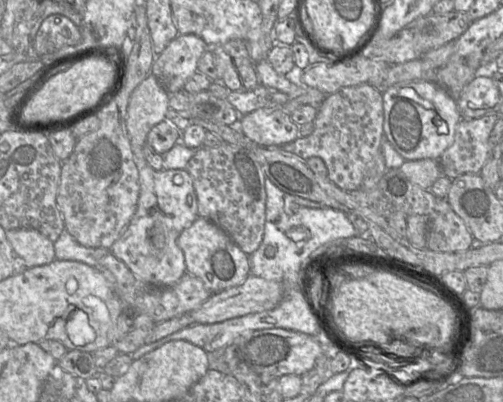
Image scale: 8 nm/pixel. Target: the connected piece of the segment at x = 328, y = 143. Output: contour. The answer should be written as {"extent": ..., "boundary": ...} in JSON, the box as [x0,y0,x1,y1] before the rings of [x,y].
{"extent":[280,84,384,191],"boundary":[[[371,84],[345,87],[328,94],[314,122],[314,131],[307,137],[298,137],[280,149],[303,160],[320,157],[328,170],[328,178],[345,191],[361,188],[363,177],[375,156],[381,152],[384,135],[383,93]]]}

